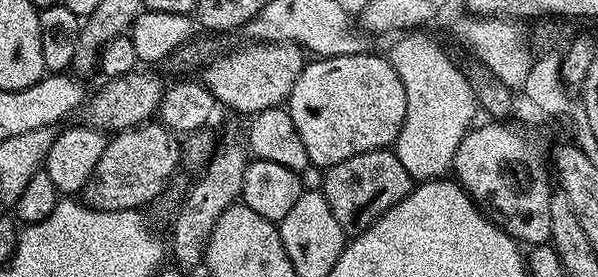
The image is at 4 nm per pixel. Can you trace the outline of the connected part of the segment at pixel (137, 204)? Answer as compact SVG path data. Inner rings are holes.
M158 122L115 133L103 149L97 167L81 191L84 204L98 211L143 209L166 186L180 162L177 137Z

